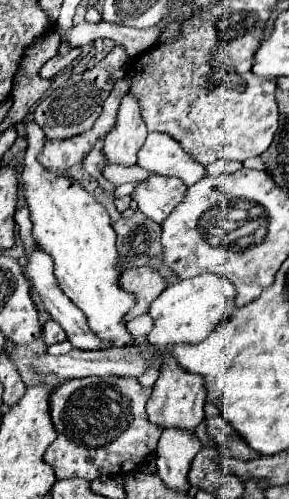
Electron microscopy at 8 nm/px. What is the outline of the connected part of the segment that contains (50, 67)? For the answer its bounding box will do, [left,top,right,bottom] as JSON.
[40,48,82,78]

